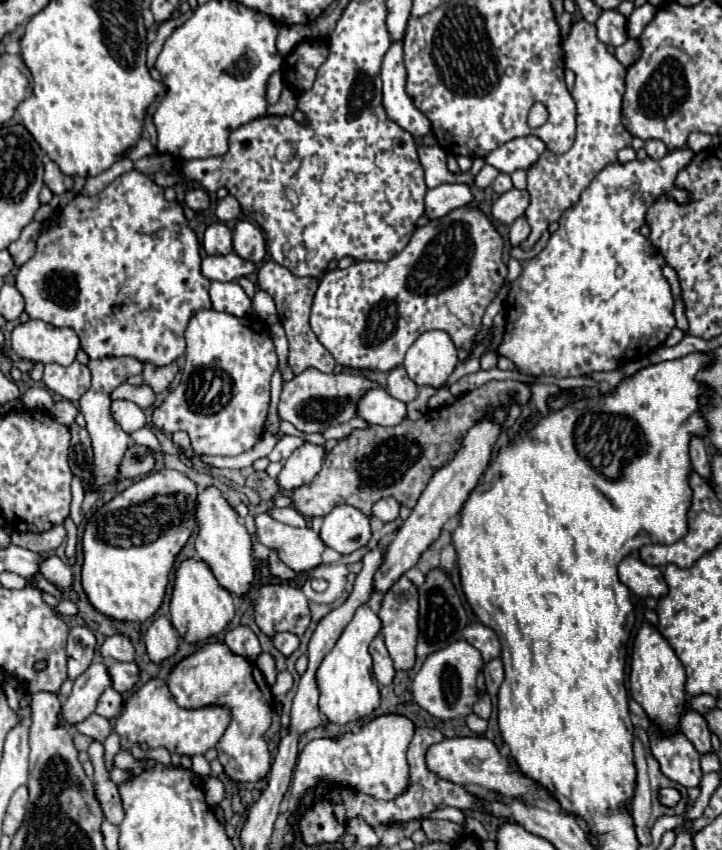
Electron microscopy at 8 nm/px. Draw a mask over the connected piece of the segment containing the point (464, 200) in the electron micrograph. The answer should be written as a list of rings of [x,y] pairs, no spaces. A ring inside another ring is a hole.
[[[445,183],[445,185],[439,185],[439,187],[427,189],[425,215],[429,219],[441,219],[447,213],[451,213],[453,209],[465,207],[471,201],[473,201],[473,195],[471,195],[471,189],[467,185]]]

